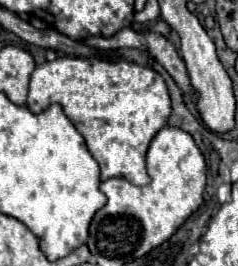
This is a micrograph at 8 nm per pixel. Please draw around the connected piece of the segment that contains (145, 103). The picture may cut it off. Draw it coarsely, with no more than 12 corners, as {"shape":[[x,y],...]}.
{"shape":[[61,56],[29,82],[61,104],[101,166],[147,184],[171,116],[163,76],[125,58]]}

